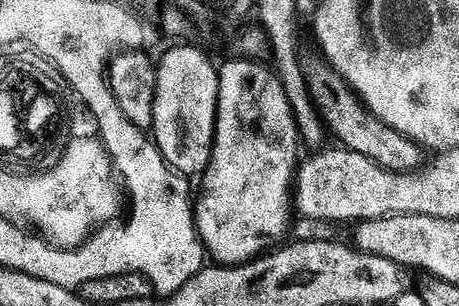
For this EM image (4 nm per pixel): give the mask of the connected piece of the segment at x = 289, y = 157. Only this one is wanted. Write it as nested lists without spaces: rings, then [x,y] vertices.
[[[257,60],[240,61],[229,62],[219,70],[221,83],[217,93],[213,155],[203,175],[205,191],[195,202],[197,236],[212,261],[223,266],[243,266],[264,255],[270,248],[284,243],[281,241],[289,234],[289,221],[295,218],[293,193],[299,169],[299,137],[291,104],[272,69],[264,70]]]

